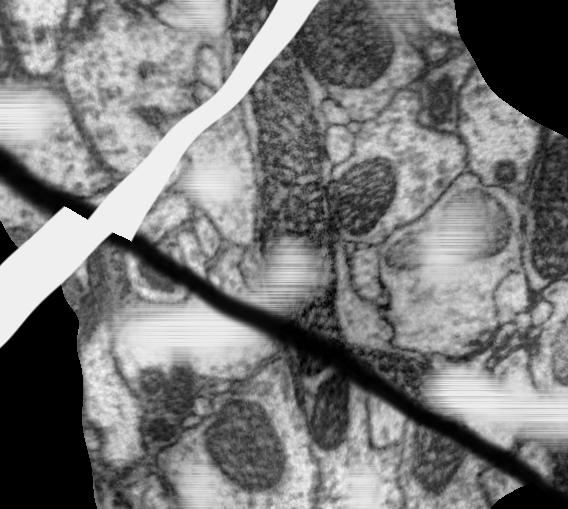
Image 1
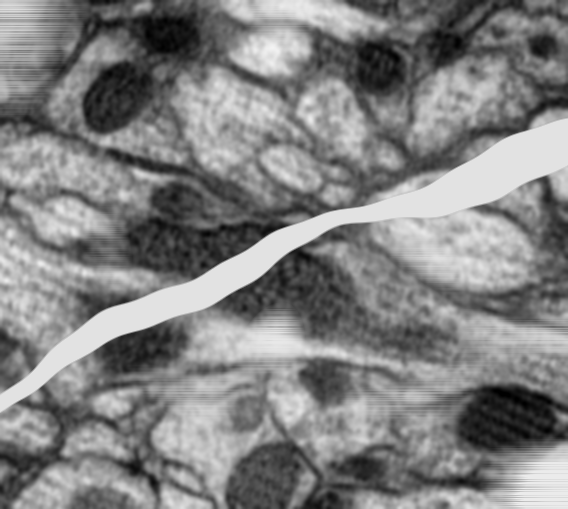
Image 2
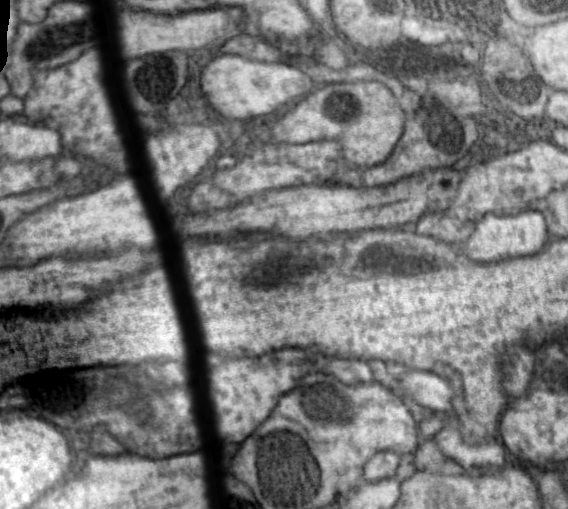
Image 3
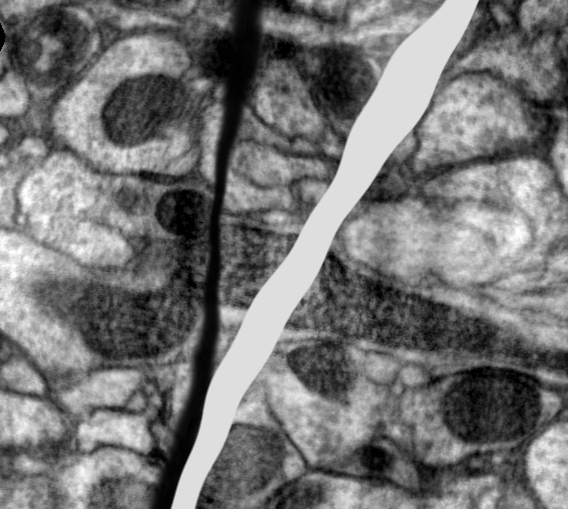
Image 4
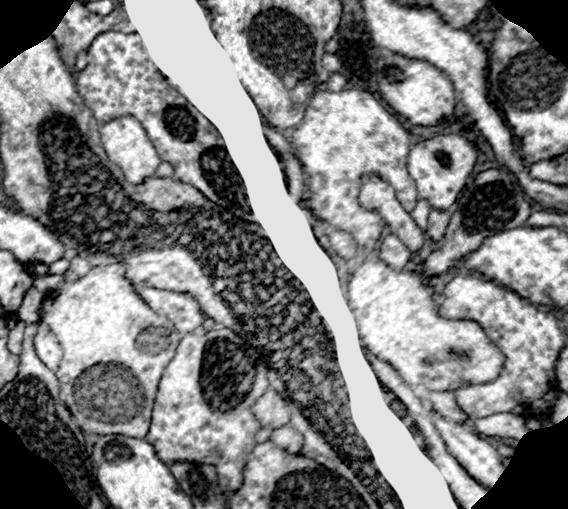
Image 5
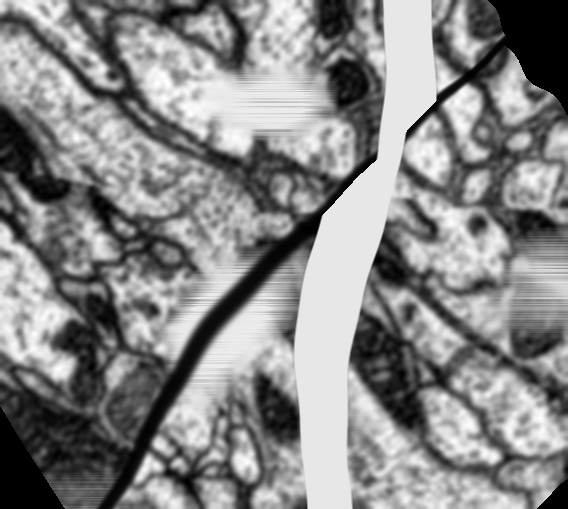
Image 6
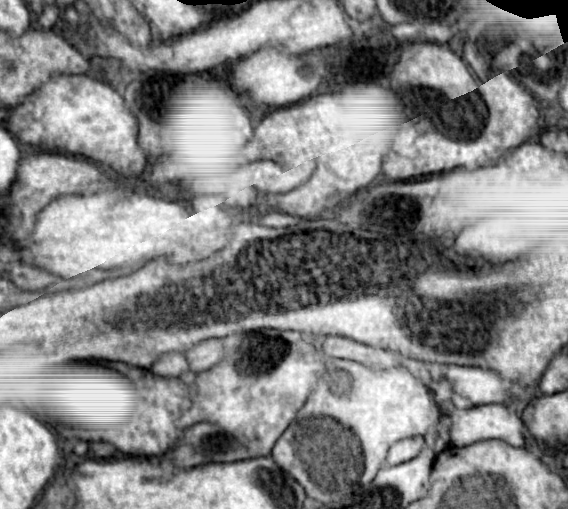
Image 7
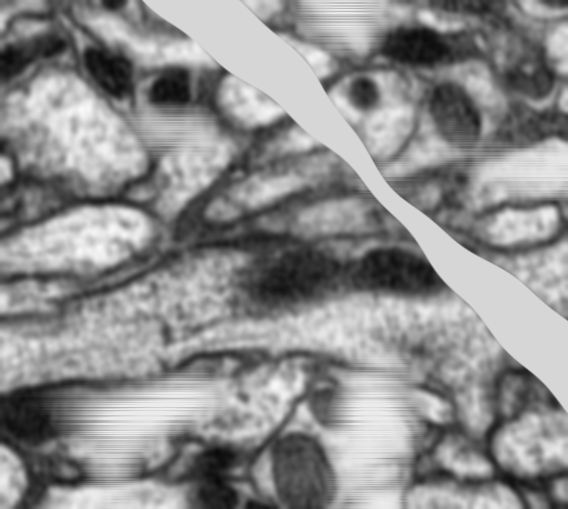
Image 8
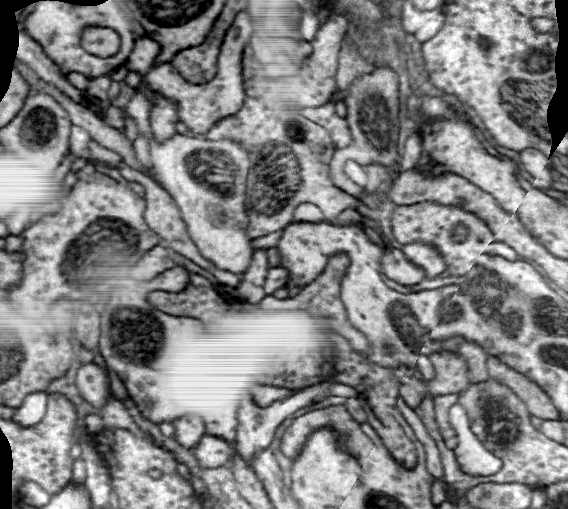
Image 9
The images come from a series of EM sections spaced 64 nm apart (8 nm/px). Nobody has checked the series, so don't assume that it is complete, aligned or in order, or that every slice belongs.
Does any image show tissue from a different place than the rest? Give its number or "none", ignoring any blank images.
9

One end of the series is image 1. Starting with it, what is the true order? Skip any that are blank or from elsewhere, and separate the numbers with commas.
1, 5, 4, 7, 2, 6, 8, 3

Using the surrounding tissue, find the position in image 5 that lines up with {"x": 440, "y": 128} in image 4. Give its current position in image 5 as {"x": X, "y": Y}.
{"x": 507, "y": 248}

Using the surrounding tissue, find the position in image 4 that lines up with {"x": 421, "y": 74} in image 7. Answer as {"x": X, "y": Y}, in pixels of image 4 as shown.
{"x": 148, "y": 65}

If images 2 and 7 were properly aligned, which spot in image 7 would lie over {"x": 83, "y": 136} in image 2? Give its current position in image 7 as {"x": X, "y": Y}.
{"x": 488, "y": 148}

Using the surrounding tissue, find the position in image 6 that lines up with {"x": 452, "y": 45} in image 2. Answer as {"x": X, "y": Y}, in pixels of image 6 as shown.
{"x": 326, "y": 6}

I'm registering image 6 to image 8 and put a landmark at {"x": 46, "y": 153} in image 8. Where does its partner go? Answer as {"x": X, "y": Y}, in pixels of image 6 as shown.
{"x": 251, "y": 10}

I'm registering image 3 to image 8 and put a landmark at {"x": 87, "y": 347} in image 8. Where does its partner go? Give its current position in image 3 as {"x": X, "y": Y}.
{"x": 118, "y": 331}

